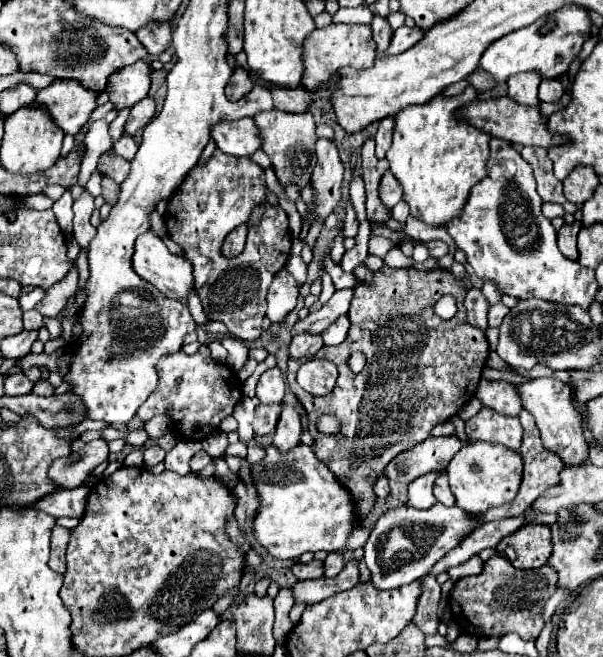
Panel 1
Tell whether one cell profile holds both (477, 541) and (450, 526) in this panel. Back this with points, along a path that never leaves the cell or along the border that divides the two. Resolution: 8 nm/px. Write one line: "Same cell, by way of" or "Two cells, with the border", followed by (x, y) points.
Two cells, with the border (445, 555), (448, 554), (448, 551), (454, 549), (458, 543), (463, 542), (468, 535), (471, 535), (472, 531), (483, 526), (484, 521)

